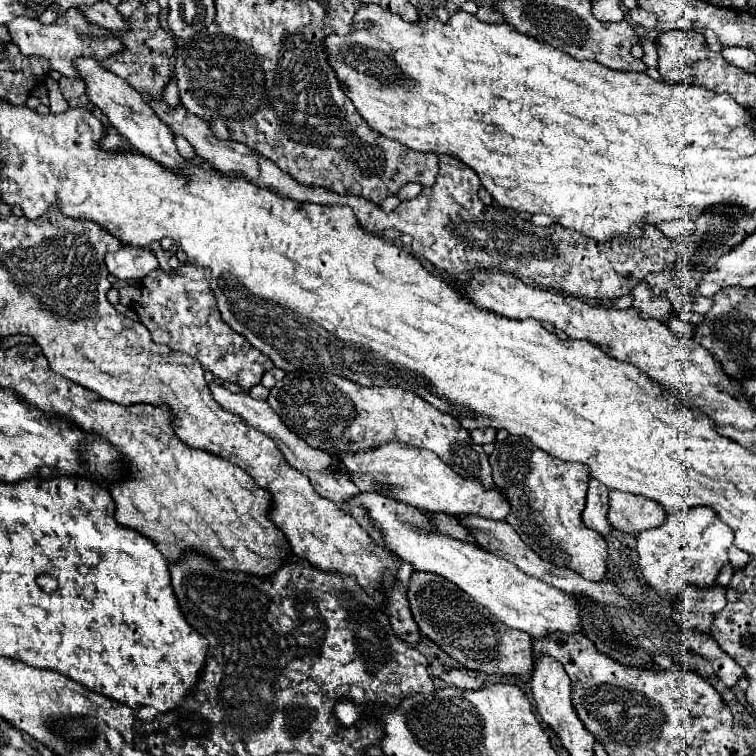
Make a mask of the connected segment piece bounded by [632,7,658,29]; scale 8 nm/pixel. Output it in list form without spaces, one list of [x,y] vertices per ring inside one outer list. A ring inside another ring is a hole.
[[[634,7],[632,11],[636,11],[634,15],[636,15],[636,25],[640,25],[640,27],[646,27],[646,29],[654,29],[654,23],[658,23],[658,17],[656,15],[650,15],[650,13],[646,13],[646,11],[642,11],[640,7]]]

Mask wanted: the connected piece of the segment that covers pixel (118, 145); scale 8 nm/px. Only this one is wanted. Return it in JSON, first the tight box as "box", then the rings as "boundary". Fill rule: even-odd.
{"box":[102,125,130,151],"boundary":[[[108,125],[108,129],[106,129],[106,137],[102,139],[102,147],[114,151],[114,149],[126,149],[126,147],[130,147],[130,143],[128,143],[126,139],[122,139],[122,137],[118,135],[118,131],[114,131],[114,127]]]}

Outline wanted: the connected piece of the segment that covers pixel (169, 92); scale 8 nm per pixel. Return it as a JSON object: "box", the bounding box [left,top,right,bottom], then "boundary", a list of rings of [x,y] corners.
{"box":[164,79,180,105],"boundary":[[[172,79],[172,81],[166,85],[166,89],[164,89],[164,101],[166,101],[168,105],[178,105],[178,103],[180,103],[178,87],[176,87],[176,81],[174,81],[174,79]]]}

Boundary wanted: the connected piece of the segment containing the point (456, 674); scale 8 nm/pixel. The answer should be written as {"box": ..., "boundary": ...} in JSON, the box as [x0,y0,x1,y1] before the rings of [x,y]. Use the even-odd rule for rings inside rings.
{"box":[440,668,484,690],"boundary":[[[464,668],[444,672],[440,679],[446,683],[458,685],[457,687],[461,689],[478,690],[484,685],[482,678],[470,676]]]}

